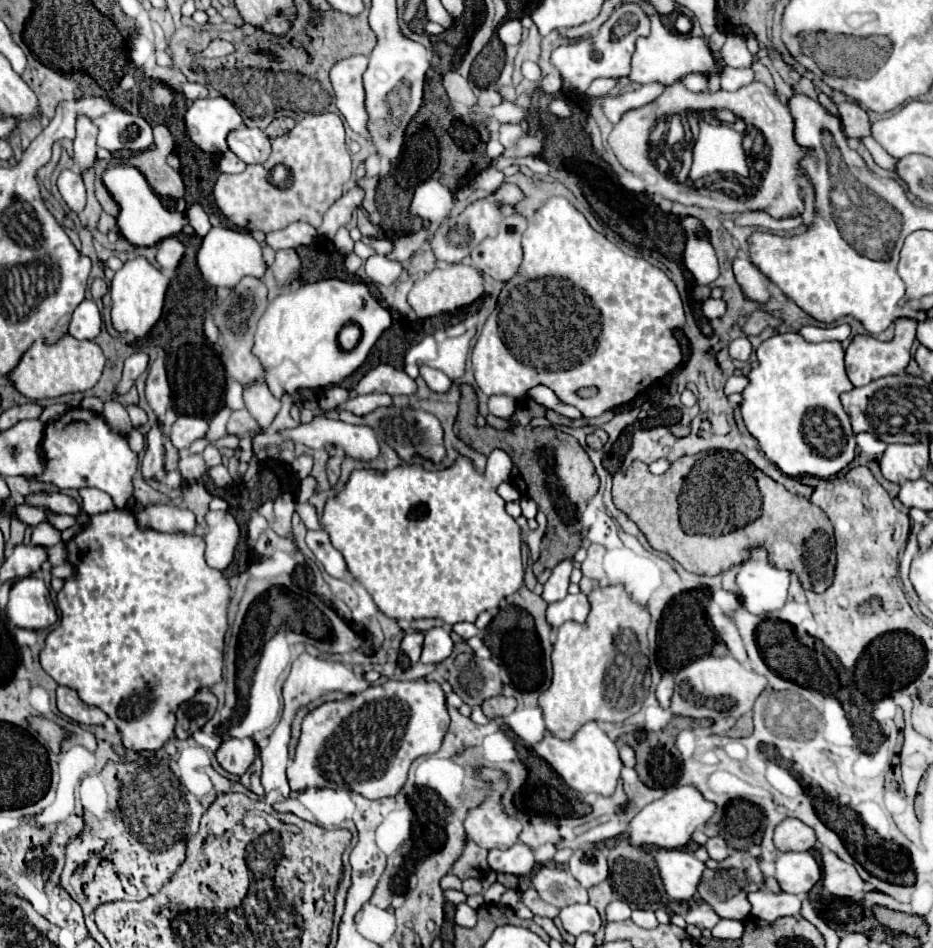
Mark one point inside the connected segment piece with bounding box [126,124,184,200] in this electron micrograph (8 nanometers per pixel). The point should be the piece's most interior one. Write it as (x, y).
(152, 162)

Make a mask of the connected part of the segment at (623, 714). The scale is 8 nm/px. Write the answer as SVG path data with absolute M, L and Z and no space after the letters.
M622 584L600 586L588 594L588 600L592 610L584 624L564 622L558 628L558 638L554 642L552 652L552 666L554 666L552 686L540 696L540 708L544 712L546 728L554 736L560 736L562 740L572 738L576 728L580 728L580 724L586 724L590 720L622 722L634 712L634 708L616 710L606 702L604 676L616 656L614 638L618 636L618 632L624 628L632 628L636 634L644 634L646 624L650 624L650 614L646 606L634 602L626 594Z

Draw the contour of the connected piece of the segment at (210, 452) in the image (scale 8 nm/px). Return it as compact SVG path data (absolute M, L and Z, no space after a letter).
M208 446L208 448L202 452L202 456L204 456L204 460L206 460L206 466L208 466L208 468L222 464L222 454L220 454L220 452L218 452L218 448L214 448L214 446Z

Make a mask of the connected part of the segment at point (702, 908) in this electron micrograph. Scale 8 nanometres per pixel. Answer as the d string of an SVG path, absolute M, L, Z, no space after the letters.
M694 902L686 914L686 922L694 924L698 928L708 928L712 930L716 926L716 922L720 920L720 916L704 902Z

